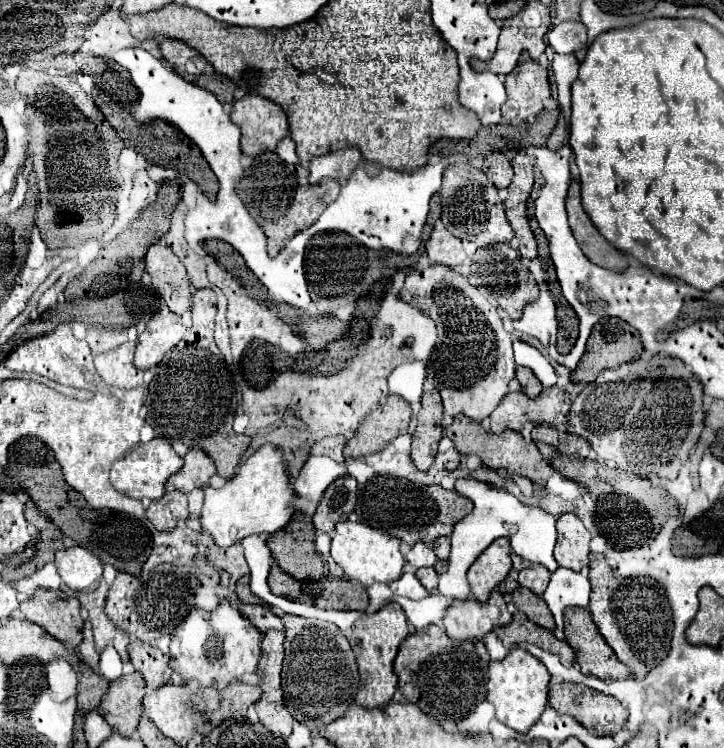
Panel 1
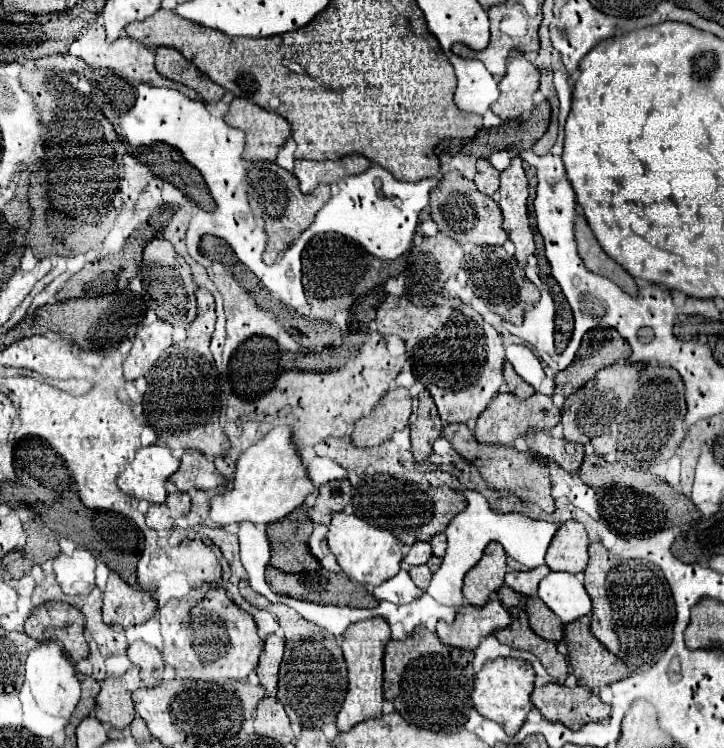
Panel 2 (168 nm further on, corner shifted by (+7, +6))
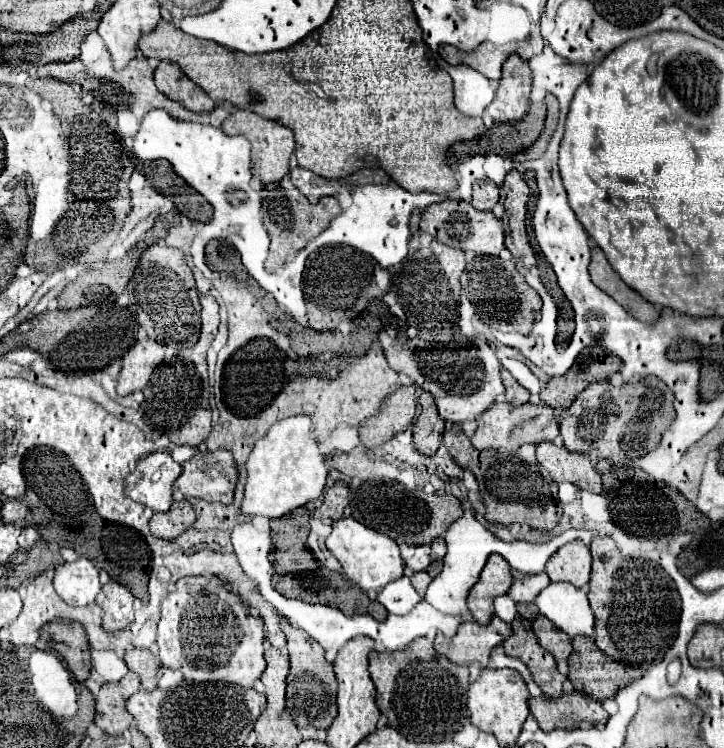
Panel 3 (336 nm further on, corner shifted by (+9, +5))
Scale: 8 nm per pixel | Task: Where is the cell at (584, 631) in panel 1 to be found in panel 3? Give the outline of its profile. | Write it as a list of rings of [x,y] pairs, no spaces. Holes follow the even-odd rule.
[[[578,635],[572,639],[572,645],[574,649],[568,659],[568,679],[572,681],[576,691],[582,691],[592,697],[596,695],[600,697],[598,701],[604,701],[606,697],[612,697],[620,687],[626,687],[632,681],[624,665],[602,653],[592,637]]]

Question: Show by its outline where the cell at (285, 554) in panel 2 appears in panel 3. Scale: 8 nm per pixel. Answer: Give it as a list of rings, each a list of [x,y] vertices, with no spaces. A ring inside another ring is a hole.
[[[300,507],[284,515],[280,525],[274,521],[272,531],[272,545],[274,545],[274,569],[276,573],[298,573],[298,571],[314,571],[318,569],[312,551],[308,549],[306,537],[310,531],[308,525],[310,507]]]

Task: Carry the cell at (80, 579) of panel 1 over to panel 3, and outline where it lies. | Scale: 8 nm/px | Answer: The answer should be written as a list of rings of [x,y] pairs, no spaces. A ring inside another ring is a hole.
[[[76,559],[70,563],[58,565],[54,575],[54,589],[56,593],[68,603],[68,605],[78,605],[78,595],[80,591],[100,591],[100,569],[94,567],[90,559]]]

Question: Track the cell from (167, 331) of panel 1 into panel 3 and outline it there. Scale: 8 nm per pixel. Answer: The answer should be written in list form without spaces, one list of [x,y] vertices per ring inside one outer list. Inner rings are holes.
[[[154,339],[136,343],[126,355],[118,379],[118,395],[130,395],[136,389],[144,389],[150,381],[154,367],[164,359],[166,347]]]

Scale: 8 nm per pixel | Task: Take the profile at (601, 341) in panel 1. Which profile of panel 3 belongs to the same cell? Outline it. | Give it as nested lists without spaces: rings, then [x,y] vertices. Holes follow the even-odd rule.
[[[594,343],[580,353],[566,375],[552,377],[540,391],[540,397],[550,407],[566,409],[576,399],[576,395],[580,395],[580,391],[584,391],[594,381],[608,379],[614,371],[619,371],[620,365],[622,361],[616,355],[606,353],[602,345]]]

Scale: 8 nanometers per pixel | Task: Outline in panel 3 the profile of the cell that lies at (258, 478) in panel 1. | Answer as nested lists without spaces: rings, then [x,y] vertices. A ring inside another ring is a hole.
[[[294,415],[274,423],[268,435],[254,445],[246,461],[248,481],[240,511],[248,517],[262,515],[268,519],[278,519],[290,513],[292,509],[318,499],[324,491],[328,477],[324,459],[326,459],[324,453],[318,451],[318,445],[314,441],[310,417]]]

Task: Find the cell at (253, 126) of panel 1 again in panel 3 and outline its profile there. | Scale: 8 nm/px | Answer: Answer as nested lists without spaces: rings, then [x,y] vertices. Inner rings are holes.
[[[236,109],[222,123],[222,131],[226,131],[228,135],[244,135],[252,143],[252,173],[262,183],[280,181],[290,171],[288,161],[290,161],[290,155],[294,153],[294,135],[292,135],[292,129],[280,125],[278,121],[270,121],[270,119],[264,119],[264,117],[256,115],[256,113],[250,113],[246,109]]]

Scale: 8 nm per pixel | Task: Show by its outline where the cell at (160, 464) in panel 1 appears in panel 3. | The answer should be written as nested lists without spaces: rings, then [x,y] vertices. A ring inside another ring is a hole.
[[[150,453],[136,463],[136,469],[126,477],[126,495],[152,511],[168,511],[172,505],[172,483],[182,467],[170,453]]]

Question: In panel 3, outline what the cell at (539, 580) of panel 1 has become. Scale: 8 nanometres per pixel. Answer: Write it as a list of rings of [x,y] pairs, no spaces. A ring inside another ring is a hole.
[[[546,573],[524,575],[524,577],[520,577],[520,579],[514,579],[514,583],[512,583],[508,595],[510,595],[516,603],[518,603],[518,601],[528,603],[528,601],[534,601],[536,595],[538,595],[544,587],[548,587],[548,583],[550,583],[550,579],[548,579]]]

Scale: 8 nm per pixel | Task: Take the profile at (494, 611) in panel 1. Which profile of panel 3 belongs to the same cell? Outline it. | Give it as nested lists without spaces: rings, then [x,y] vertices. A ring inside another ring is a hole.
[[[492,615],[490,623],[486,625],[464,621],[452,639],[438,633],[434,647],[440,655],[446,655],[454,663],[470,665],[472,661],[480,661],[482,667],[486,667],[492,647],[502,645],[510,631],[512,627],[508,623],[504,623],[498,615]]]

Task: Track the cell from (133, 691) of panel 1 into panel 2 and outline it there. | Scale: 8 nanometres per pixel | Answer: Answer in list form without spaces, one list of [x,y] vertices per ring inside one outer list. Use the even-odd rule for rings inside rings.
[[[130,668],[120,678],[106,678],[102,682],[102,690],[96,696],[96,718],[112,728],[124,730],[136,716],[134,704],[132,704],[132,690],[140,686],[138,668]]]

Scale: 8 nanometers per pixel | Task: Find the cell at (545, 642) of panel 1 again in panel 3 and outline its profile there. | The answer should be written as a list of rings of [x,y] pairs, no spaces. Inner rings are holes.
[[[520,615],[514,617],[512,625],[512,635],[504,641],[504,651],[506,655],[522,659],[528,669],[534,675],[534,681],[540,685],[540,689],[548,697],[562,695],[562,683],[566,681],[566,675],[562,675],[556,667],[556,659],[550,651],[540,647],[530,621],[522,619]]]

